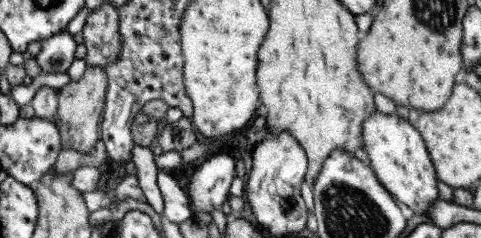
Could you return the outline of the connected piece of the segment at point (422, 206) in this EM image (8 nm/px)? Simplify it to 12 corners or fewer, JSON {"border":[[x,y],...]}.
{"border":[[376,110],[362,138],[378,182],[428,217],[439,180],[420,132]]}

